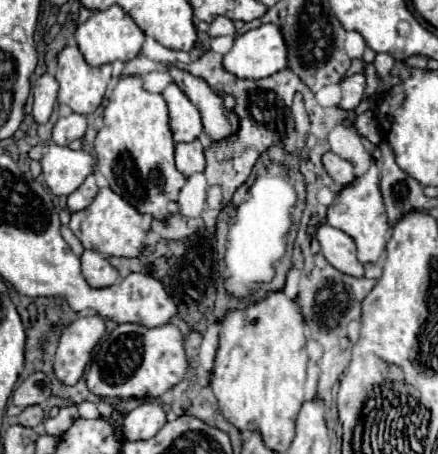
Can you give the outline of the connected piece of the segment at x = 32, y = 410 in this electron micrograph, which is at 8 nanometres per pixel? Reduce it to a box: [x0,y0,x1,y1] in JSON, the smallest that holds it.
[17,406,45,428]

